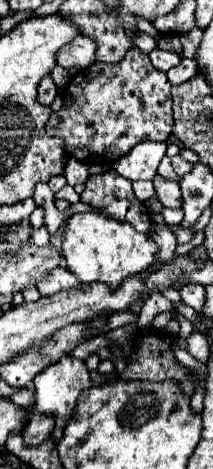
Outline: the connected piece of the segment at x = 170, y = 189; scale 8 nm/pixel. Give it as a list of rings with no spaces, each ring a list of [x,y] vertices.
[[[155,175],[153,185],[157,191],[157,199],[163,203],[163,207],[181,207],[181,191],[177,181]]]

